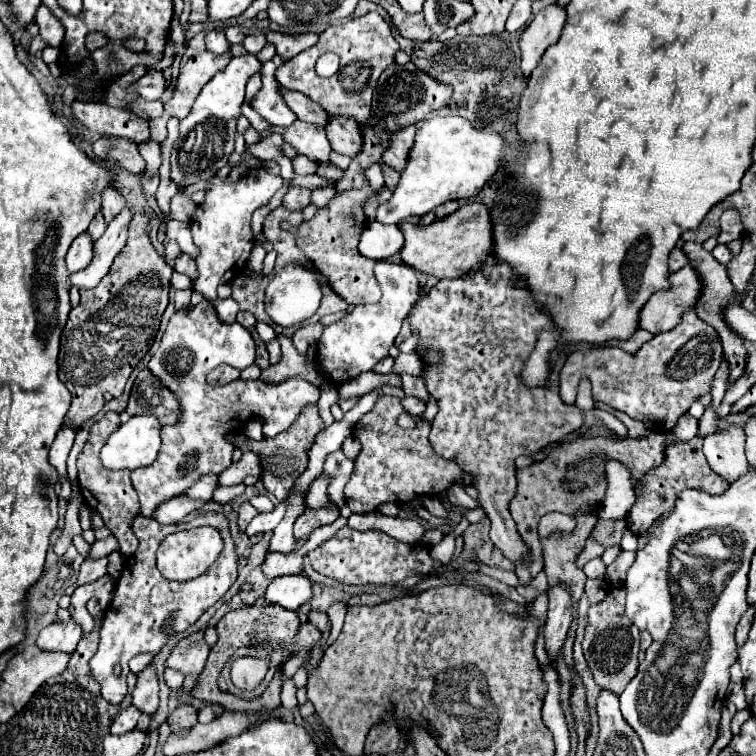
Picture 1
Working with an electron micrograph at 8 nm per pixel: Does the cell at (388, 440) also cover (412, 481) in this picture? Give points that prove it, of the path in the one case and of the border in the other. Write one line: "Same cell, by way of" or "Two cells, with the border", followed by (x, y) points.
Same cell, by way of (395, 455)

